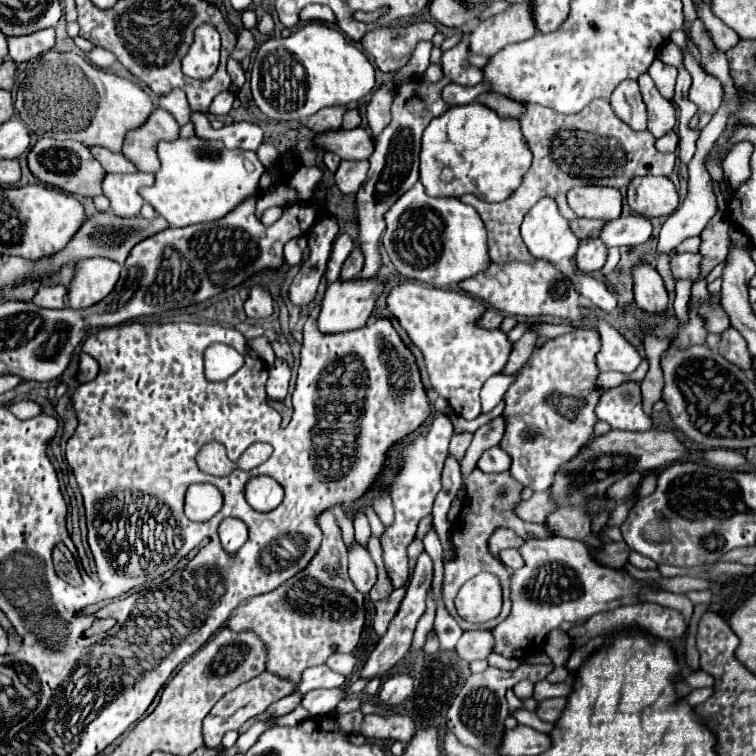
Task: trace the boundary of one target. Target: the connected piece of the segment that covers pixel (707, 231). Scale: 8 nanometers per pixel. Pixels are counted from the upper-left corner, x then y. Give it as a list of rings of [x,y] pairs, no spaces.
[[[718,212],[708,222],[708,226],[702,230],[700,254],[704,254],[704,262],[702,262],[702,276],[700,278],[704,278],[716,264],[720,264],[728,256],[728,248],[730,248],[728,230],[730,230],[730,226],[726,224],[722,212]]]

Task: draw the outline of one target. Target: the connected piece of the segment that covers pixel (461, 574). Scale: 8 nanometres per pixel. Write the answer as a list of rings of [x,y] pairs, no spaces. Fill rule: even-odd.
[[[478,468],[468,476],[466,480],[466,486],[468,486],[468,496],[466,496],[466,504],[464,504],[464,510],[460,512],[458,520],[454,522],[452,530],[450,530],[450,540],[452,540],[452,546],[454,546],[454,558],[450,562],[444,562],[444,582],[442,582],[442,602],[446,606],[446,610],[450,612],[450,616],[462,624],[456,608],[454,608],[454,598],[456,598],[456,592],[460,590],[460,586],[470,580],[472,576],[476,576],[478,572],[492,572],[500,578],[500,584],[502,584],[502,594],[504,594],[504,606],[502,606],[502,612],[486,622],[486,624],[476,624],[476,628],[482,628],[482,630],[492,630],[494,626],[498,626],[508,614],[510,614],[510,570],[498,570],[502,568],[500,560],[494,558],[488,548],[486,548],[486,540],[490,538],[490,532],[494,532],[494,528],[498,526],[506,526],[506,528],[514,528],[516,534],[520,534],[522,538],[548,538],[550,534],[546,532],[546,526],[544,524],[532,524],[532,522],[524,522],[524,520],[518,520],[518,516],[514,516],[514,504],[520,502],[520,490],[522,490],[522,484],[514,484],[514,480],[510,480],[510,476],[506,476],[506,472],[502,474],[484,474],[480,472]]]

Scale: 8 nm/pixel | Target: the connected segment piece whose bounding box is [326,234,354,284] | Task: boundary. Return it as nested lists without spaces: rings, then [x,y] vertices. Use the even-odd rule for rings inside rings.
[[[340,234],[336,240],[334,240],[334,246],[332,246],[332,256],[328,260],[328,270],[326,270],[326,276],[328,276],[328,284],[336,282],[338,280],[338,272],[344,264],[344,260],[348,258],[350,250],[354,248],[354,242],[348,234]]]

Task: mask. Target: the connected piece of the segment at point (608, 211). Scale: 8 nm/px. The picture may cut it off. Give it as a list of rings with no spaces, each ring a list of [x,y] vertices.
[[[572,188],[568,192],[568,206],[576,216],[596,218],[596,220],[614,220],[622,210],[622,196],[616,188]]]

